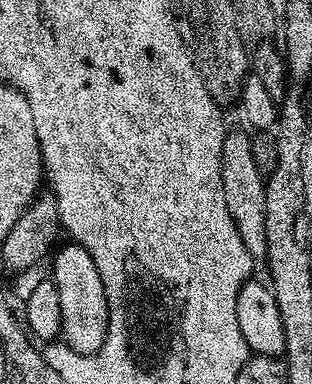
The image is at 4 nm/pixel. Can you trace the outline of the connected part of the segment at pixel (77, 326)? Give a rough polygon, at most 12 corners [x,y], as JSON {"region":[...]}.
{"region":[[62,244],[51,257],[60,340],[91,355],[107,339],[109,297],[95,259]]}

